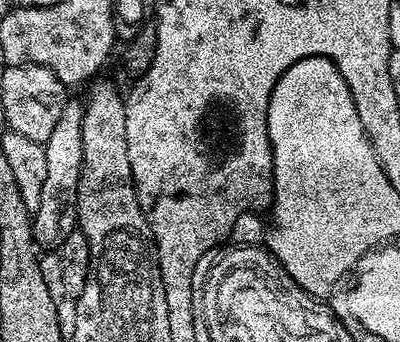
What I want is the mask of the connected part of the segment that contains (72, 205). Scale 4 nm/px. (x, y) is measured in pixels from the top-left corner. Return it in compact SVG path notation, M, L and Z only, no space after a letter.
M67 99L60 119L52 129L52 138L45 144L46 171L44 187L40 193L40 206L32 214L34 243L42 250L57 250L78 228L78 183L82 169L82 109L81 99Z

